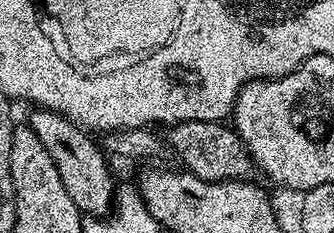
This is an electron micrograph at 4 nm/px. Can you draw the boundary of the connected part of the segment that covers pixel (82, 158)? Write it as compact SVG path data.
M33 109L27 119L27 126L33 130L35 137L39 137L39 141L43 141L43 149L47 149L51 161L55 161L59 178L82 216L108 216L115 206L115 182L113 183L113 175L109 172L110 160L102 144L96 143L92 139L94 136L84 126L78 125L70 116L62 115L59 111Z

